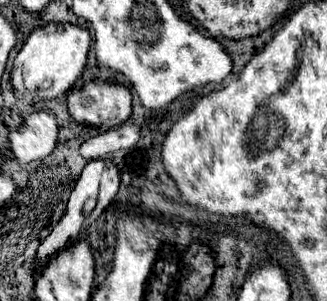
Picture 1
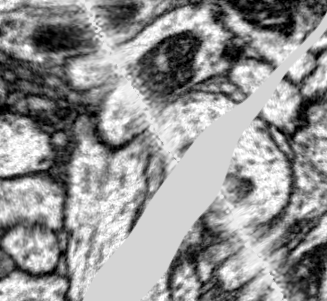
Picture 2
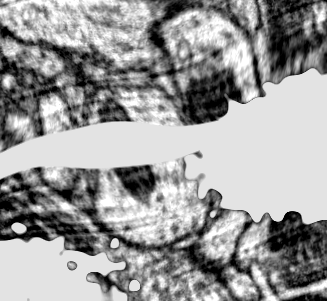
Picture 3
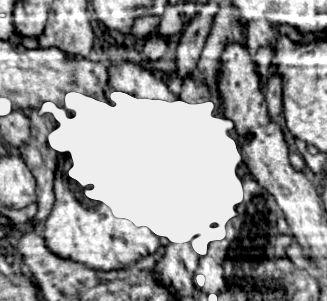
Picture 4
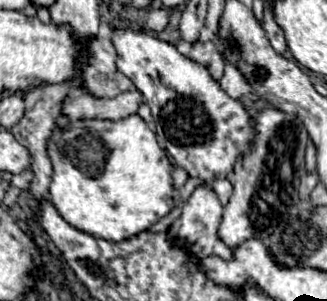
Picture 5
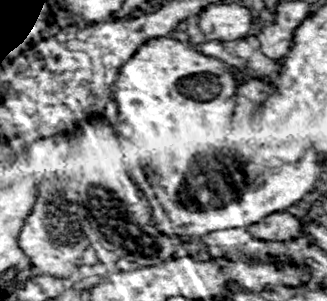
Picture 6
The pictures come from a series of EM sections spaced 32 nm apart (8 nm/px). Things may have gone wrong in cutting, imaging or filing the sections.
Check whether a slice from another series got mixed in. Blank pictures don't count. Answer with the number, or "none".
1

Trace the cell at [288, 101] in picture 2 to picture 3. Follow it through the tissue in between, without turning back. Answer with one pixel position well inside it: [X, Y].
[216, 247]

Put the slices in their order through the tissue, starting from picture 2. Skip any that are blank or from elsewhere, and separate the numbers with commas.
2, 3, 6, 4, 5

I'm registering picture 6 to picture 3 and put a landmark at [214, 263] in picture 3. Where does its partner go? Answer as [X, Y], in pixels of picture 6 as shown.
[76, 130]

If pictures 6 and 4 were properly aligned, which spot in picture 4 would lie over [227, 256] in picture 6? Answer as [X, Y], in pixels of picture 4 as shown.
[239, 137]

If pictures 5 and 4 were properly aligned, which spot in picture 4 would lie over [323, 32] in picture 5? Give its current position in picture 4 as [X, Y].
[325, 89]

